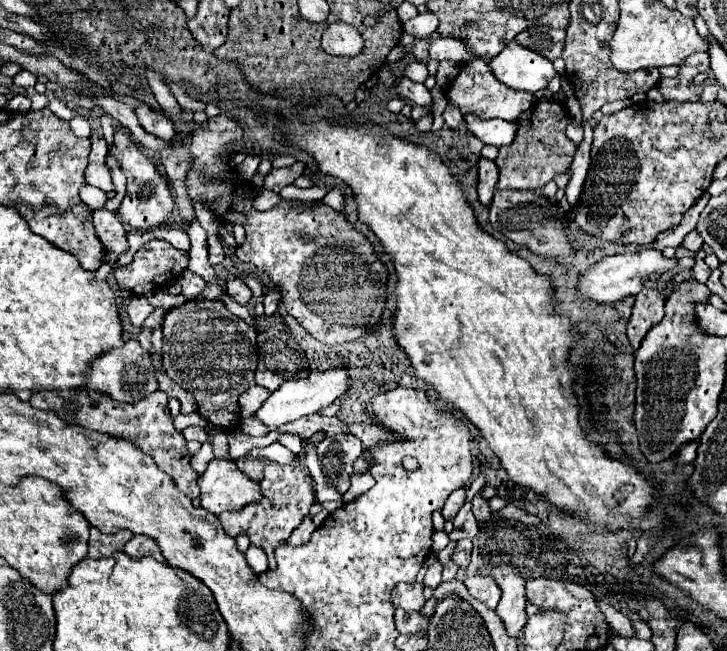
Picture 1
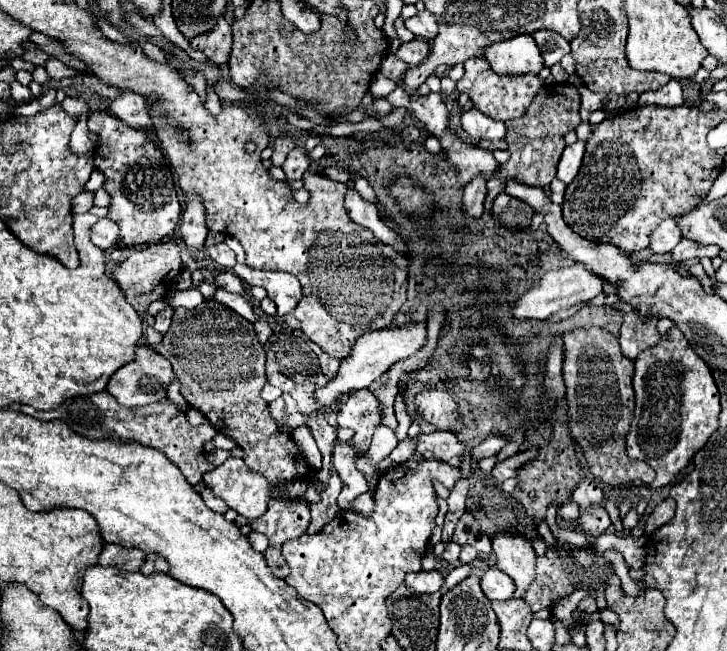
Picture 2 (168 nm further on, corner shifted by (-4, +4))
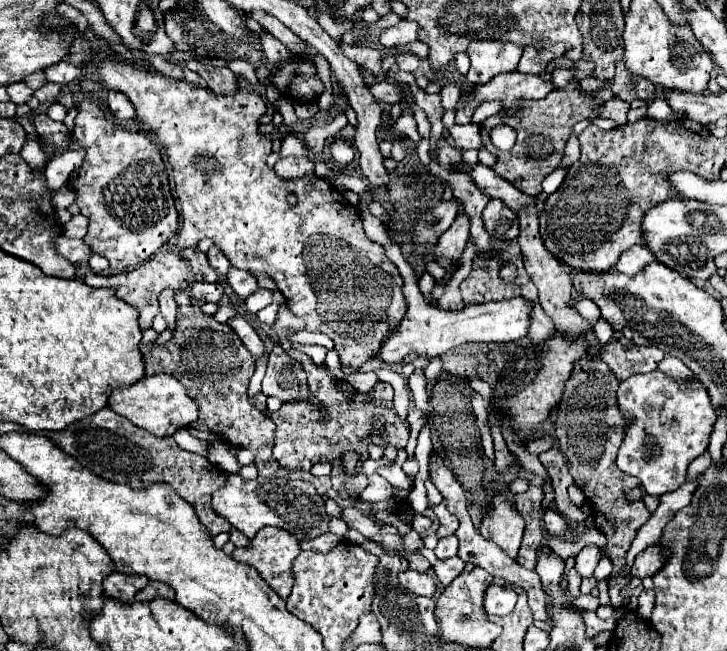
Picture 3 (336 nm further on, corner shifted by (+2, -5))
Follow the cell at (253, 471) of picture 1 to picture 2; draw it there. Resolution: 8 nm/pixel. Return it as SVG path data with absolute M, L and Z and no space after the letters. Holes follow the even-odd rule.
M204 301L194 309L178 307L168 333L152 349L172 363L180 381L180 395L188 405L200 411L218 433L234 439L242 447L246 453L244 461L252 471L264 473L270 483L294 477L312 479L316 493L322 491L316 471L304 461L296 443L276 429L268 403L260 397L266 385L266 353L250 321L236 317L232 309L218 301Z

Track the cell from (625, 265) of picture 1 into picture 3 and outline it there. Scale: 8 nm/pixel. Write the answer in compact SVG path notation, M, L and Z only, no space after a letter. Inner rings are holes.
M358 194L358 210L362 214L364 220L364 232L370 240L378 242L380 246L384 246L386 256L396 264L396 268L400 270L402 278L404 278L404 296L408 302L408 312L404 316L404 320L400 322L400 326L388 336L388 340L382 342L380 350L374 352L372 360L384 362L384 364L398 364L408 356L426 356L426 358L434 358L440 356L444 352L448 352L454 346L466 344L466 342L498 342L498 344L506 344L506 342L514 342L520 340L528 334L530 328L530 314L532 314L532 302L518 296L512 300L504 300L504 302L486 302L486 304L478 304L478 306L464 306L458 312L450 312L450 310L440 310L434 308L426 302L426 298L420 294L418 290L418 280L414 276L412 266L404 260L398 244L390 242L390 234L384 228L382 220L372 216L368 212L368 204L372 202L372 194Z

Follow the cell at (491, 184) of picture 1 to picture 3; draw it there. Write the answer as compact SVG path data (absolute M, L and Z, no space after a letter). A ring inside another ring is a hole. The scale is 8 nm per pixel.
M464 212L464 214L458 214L454 224L440 236L434 254L436 256L446 256L454 264L458 264L458 260L460 260L464 248L466 248L468 238L470 238L470 218Z

